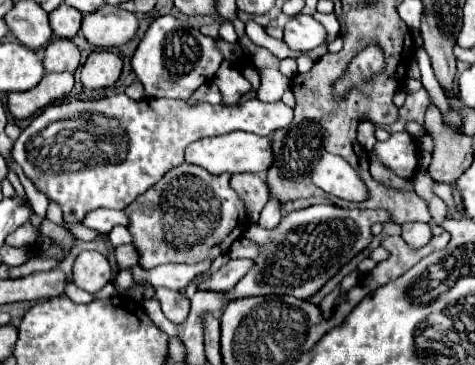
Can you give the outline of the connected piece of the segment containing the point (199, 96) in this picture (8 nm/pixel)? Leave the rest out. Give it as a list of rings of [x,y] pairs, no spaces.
[[[208,82],[208,84],[204,84],[196,94],[192,94],[192,96],[188,98],[188,102],[190,102],[190,104],[194,104],[194,102],[222,104],[222,92],[220,92],[220,88],[218,88],[214,82]]]

